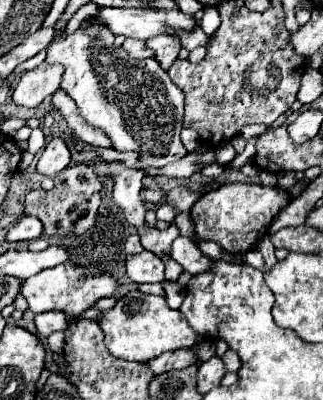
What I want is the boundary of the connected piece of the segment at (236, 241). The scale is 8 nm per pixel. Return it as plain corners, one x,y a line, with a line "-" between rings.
224,184
218,190
206,192
190,210
194,222
194,234
198,240
212,240
232,254
246,254
256,248
258,240
268,234
272,220
282,208
290,204
292,196
282,188
266,188
260,184

